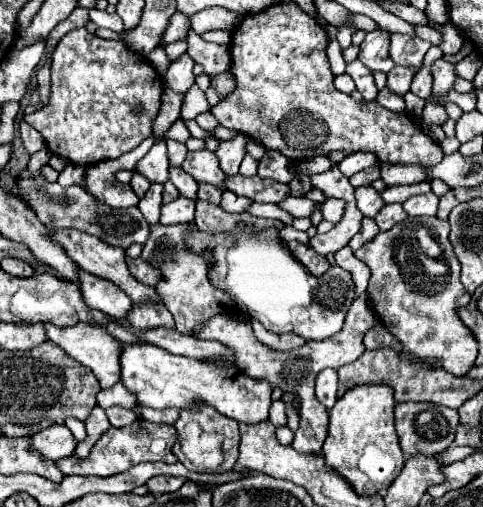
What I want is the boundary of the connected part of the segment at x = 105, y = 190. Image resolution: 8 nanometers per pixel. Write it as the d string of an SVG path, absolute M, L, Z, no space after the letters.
M154 133L142 141L134 150L127 152L115 160L98 162L86 170L86 190L92 190L100 202L108 202L108 206L130 208L138 206L140 198L134 194L130 184L120 184L115 178L119 170L134 171L136 162L144 157L154 144Z

